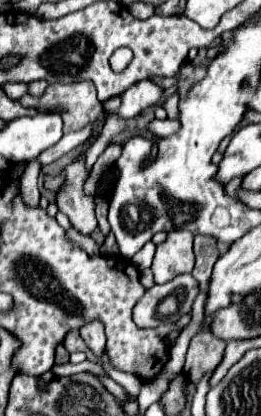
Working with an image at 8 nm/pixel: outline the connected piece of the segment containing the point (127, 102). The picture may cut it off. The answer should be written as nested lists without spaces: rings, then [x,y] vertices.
[[[152,79],[138,81],[132,89],[128,89],[128,93],[122,95],[122,105],[114,113],[128,119],[138,117],[144,109],[154,107],[162,99],[162,95],[164,95],[164,89]]]

